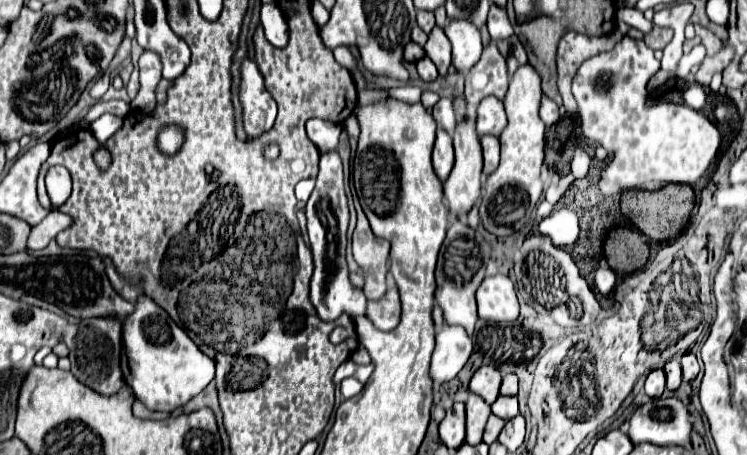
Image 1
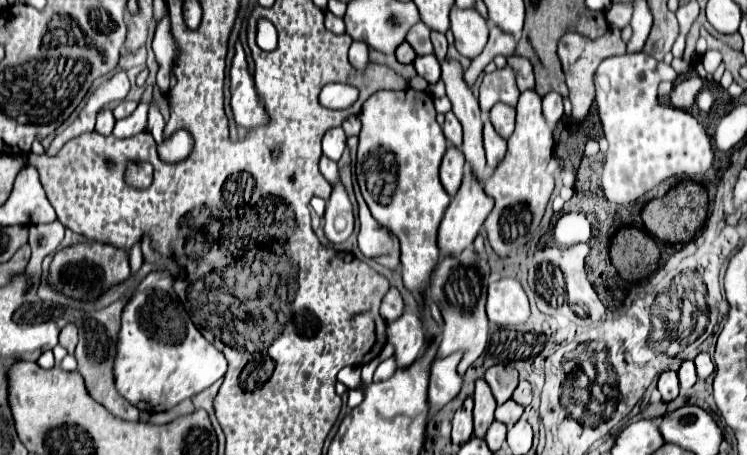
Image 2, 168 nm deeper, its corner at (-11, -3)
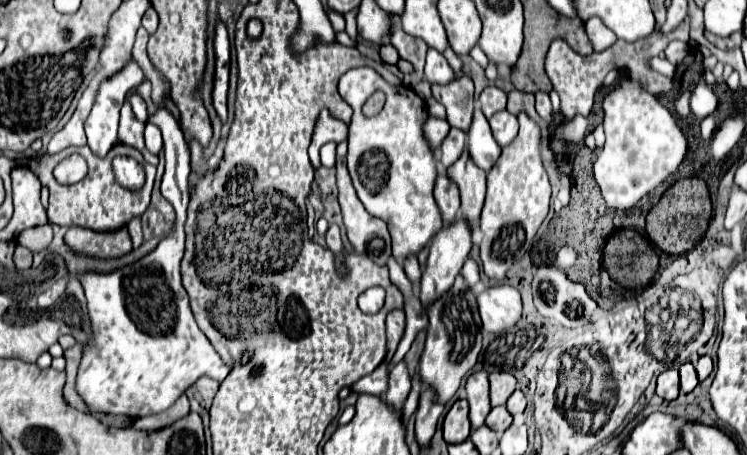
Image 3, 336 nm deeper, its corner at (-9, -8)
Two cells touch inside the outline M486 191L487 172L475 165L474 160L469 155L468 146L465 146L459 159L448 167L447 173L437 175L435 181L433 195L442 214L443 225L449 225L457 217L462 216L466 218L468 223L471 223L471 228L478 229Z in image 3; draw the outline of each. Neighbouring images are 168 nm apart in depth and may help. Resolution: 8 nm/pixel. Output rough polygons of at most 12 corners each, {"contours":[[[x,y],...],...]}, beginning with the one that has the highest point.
{"contours":[[[468,146],[447,174],[460,190],[461,216],[478,229],[487,172]],[[449,174],[437,175],[433,195],[443,225],[461,216],[460,190]]]}

